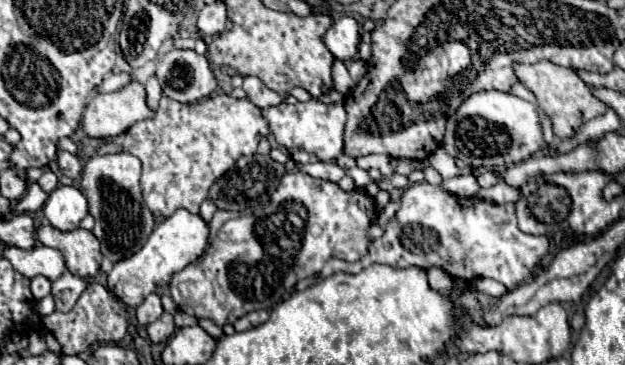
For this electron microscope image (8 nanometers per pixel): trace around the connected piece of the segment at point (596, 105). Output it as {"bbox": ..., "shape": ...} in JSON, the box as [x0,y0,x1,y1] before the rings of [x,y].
{"bbox":[513,61,609,139],"shape":[[[539,61],[535,65],[513,65],[513,69],[519,81],[535,93],[539,107],[553,119],[553,131],[561,139],[573,137],[583,123],[605,115],[605,111],[609,109],[603,101],[599,101],[593,95],[593,87],[585,87],[585,81],[577,75],[575,69],[559,67],[551,61]]]}

